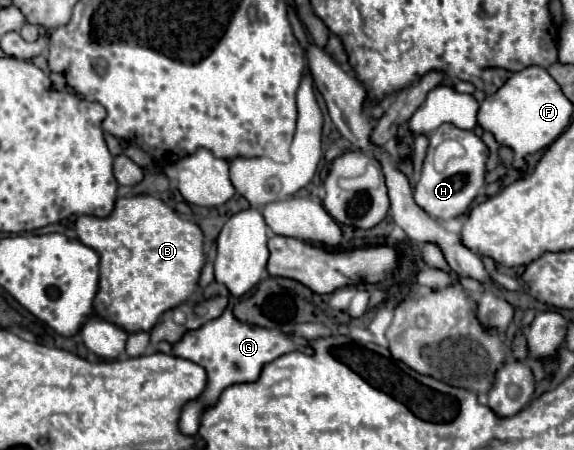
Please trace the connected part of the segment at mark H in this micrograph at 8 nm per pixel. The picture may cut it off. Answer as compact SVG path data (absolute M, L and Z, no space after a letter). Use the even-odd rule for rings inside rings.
M451 123L441 125L437 131L433 131L433 135L429 135L429 149L427 149L427 157L423 161L421 179L415 185L415 193L413 193L415 203L435 219L445 221L445 219L463 215L467 211L467 207L471 205L471 201L479 195L481 187L485 185L487 159L489 159L489 147L483 143L483 139L479 135L475 135L475 131L461 131L461 129L453 127ZM445 139L461 139L461 145L465 147L465 157L449 161L445 171L435 171L433 169L433 151Z

